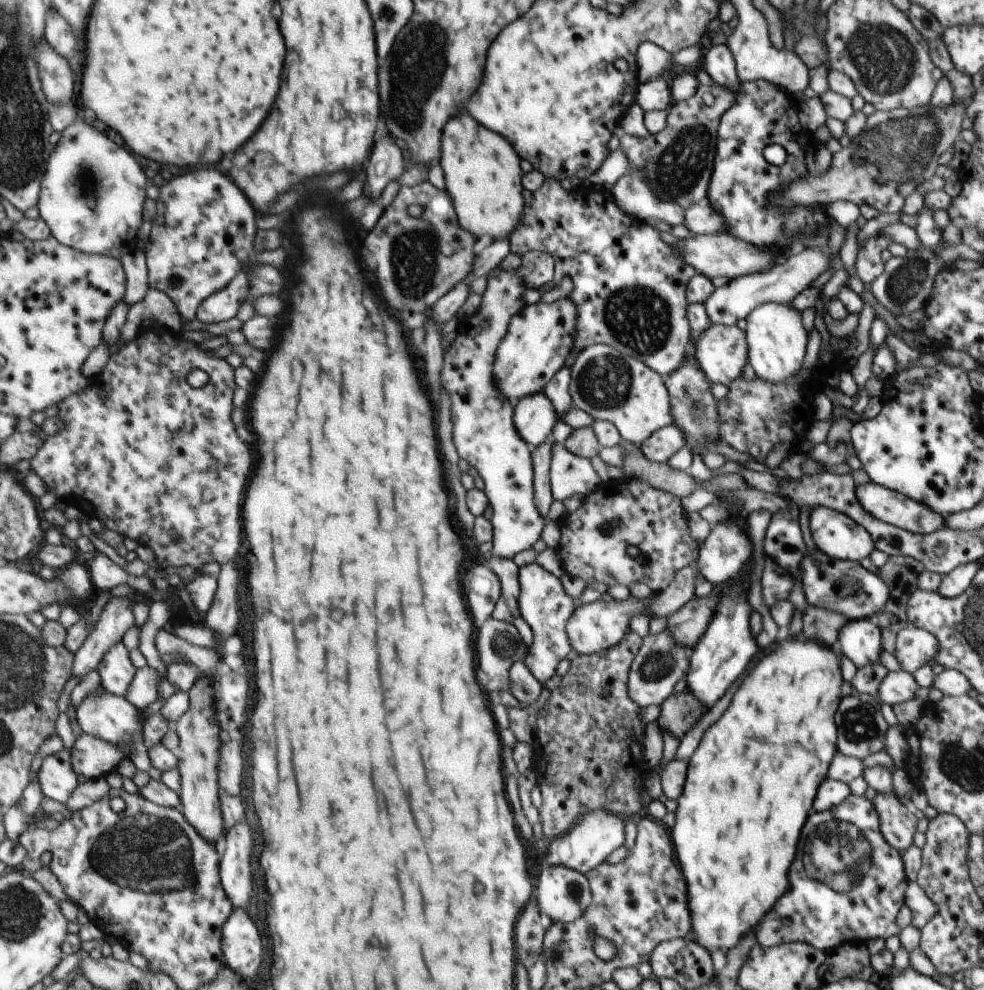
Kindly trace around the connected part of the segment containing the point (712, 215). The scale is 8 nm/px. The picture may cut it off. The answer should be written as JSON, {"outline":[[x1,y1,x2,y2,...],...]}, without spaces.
{"outline":[[707,199,692,204,683,211,683,222,691,234,706,235,723,230,723,219,710,206]]}

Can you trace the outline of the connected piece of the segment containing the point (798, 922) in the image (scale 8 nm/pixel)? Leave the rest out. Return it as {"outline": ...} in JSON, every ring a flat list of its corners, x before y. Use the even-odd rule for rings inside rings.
{"outline":[[850,794,839,806,809,814,809,818,805,820,805,840,801,840,801,856,795,856,787,874,789,890,773,904,769,920,765,920,761,928,757,928,755,942,764,947,800,942,827,954,841,943,865,944,873,938,885,940,897,932,895,916,903,904,903,892,907,888,905,875,903,856,885,842,872,801,864,795]]}

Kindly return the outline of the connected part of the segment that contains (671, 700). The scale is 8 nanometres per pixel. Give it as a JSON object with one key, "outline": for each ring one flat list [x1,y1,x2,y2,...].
{"outline":[[689,689,680,693,670,694,660,704,659,716,656,718,658,729,669,732,673,738,681,740,699,720,704,710,704,704]]}

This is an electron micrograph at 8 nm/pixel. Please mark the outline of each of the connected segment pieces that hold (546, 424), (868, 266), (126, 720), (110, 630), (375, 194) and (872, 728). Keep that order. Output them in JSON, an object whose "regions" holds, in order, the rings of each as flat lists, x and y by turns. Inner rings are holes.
{"regions":[[[542,390,519,400,515,407,517,428,532,448,550,438,551,428,559,418]],[[878,232,865,238,858,246,854,269,863,283,868,284,881,274,884,264,879,254,889,246,889,243,890,240,883,233]],[[103,688,100,693,87,696,76,708,77,720,83,732,111,741,113,744,127,743,132,746,128,757,139,770,149,772,154,767,150,752,144,743,143,726,145,722,140,718,140,709,129,702,127,697,113,694]],[[125,596,107,603,89,640,76,652,73,677,85,676,93,670,98,671,107,651,123,640,123,636,135,624,134,604]],[[385,134,373,148,371,162,367,166,367,194,377,200,391,180,399,180,407,170,407,160,401,148,395,144,395,138]],[[843,696,833,716,837,726,837,750,842,755,863,760,883,750,887,723,876,704,860,702,856,696]]]}

